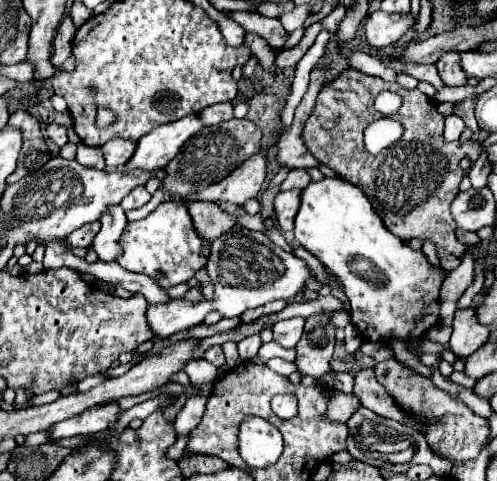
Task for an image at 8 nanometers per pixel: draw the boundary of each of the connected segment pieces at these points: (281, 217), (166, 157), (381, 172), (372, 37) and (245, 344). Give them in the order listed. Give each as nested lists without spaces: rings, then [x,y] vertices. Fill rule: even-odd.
[[[294,189],[294,191],[282,191],[282,193],[276,195],[276,199],[274,199],[276,223],[278,223],[278,227],[284,233],[292,231],[294,215],[296,215],[298,205],[300,205],[300,191],[298,189]]]
[[[196,113],[182,117],[180,121],[156,127],[152,133],[138,139],[136,151],[128,159],[128,163],[122,167],[122,171],[124,173],[132,173],[134,169],[156,171],[156,169],[164,167],[178,153],[180,145],[188,137],[198,133],[202,127],[204,125]]]
[[[346,69],[320,91],[314,111],[304,125],[302,137],[308,151],[320,163],[328,165],[342,179],[358,185],[366,193],[374,211],[384,217],[386,229],[400,241],[408,243],[418,237],[422,241],[432,241],[436,249],[462,257],[464,245],[454,237],[456,223],[450,215],[450,203],[458,193],[462,179],[462,169],[458,165],[460,159],[466,155],[474,163],[480,155],[480,145],[472,141],[446,143],[442,139],[442,127],[444,117],[418,89],[406,91],[398,83],[388,83],[380,77]],[[384,89],[396,91],[402,97],[402,107],[392,115],[392,119],[404,127],[404,133],[394,145],[372,155],[366,151],[362,137],[364,129],[380,117],[372,111],[372,101]]]
[[[374,11],[368,19],[366,19],[366,41],[376,47],[376,49],[384,49],[394,45],[396,41],[400,41],[406,31],[414,25],[414,17],[412,13],[406,15],[398,15],[398,13],[384,13],[384,11]]]
[[[256,333],[256,335],[250,335],[238,343],[238,353],[246,361],[246,359],[254,357],[260,347],[262,347],[262,339],[260,339],[260,333]]]

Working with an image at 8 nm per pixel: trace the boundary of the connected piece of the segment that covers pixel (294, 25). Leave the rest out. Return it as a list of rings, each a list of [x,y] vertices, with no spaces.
[[[292,9],[292,11],[288,11],[288,13],[282,13],[280,15],[280,23],[282,23],[282,27],[288,31],[288,33],[292,33],[294,29],[300,29],[302,27],[302,23],[304,23],[304,9]]]

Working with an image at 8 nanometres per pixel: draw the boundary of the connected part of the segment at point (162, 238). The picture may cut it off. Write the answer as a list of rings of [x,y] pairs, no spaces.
[[[164,199],[148,217],[128,223],[120,237],[120,247],[124,253],[118,257],[118,263],[128,271],[152,277],[162,289],[170,289],[194,277],[194,273],[206,265],[208,255],[208,247],[202,249],[202,241],[192,229],[186,205],[172,199]]]

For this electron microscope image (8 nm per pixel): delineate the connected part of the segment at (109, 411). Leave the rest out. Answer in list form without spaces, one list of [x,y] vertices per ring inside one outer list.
[[[96,405],[92,409],[86,409],[80,415],[74,415],[70,419],[64,419],[48,429],[48,441],[60,441],[70,437],[88,437],[102,433],[118,419],[118,405]]]

